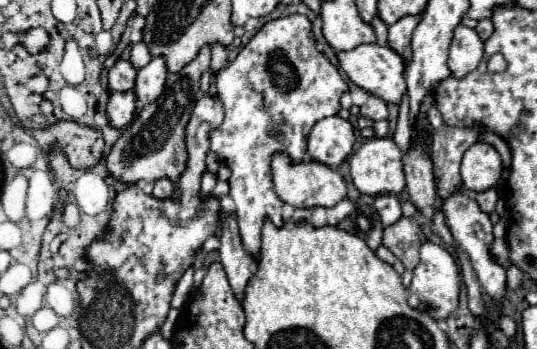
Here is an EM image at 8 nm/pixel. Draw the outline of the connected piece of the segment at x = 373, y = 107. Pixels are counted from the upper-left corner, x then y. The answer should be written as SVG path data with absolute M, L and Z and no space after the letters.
M369 96L367 102L361 106L357 116L359 118L369 118L369 120L387 120L387 116L389 116L387 104L377 96Z

